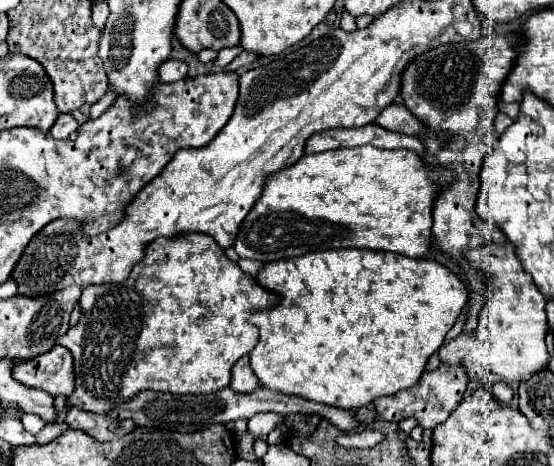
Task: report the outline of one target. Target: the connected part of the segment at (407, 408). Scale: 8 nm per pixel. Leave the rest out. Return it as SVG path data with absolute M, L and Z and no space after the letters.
M441 363L433 371L425 371L423 377L421 377L421 381L415 387L405 389L405 391L395 393L395 395L389 395L389 397L381 397L381 399L373 401L373 405L375 405L375 411L377 411L377 415L381 419L397 421L399 423L401 419L415 417L419 421L419 425L423 425L425 429L435 429L461 403L465 387L467 387L465 367L461 367L461 365L453 367L453 365Z

